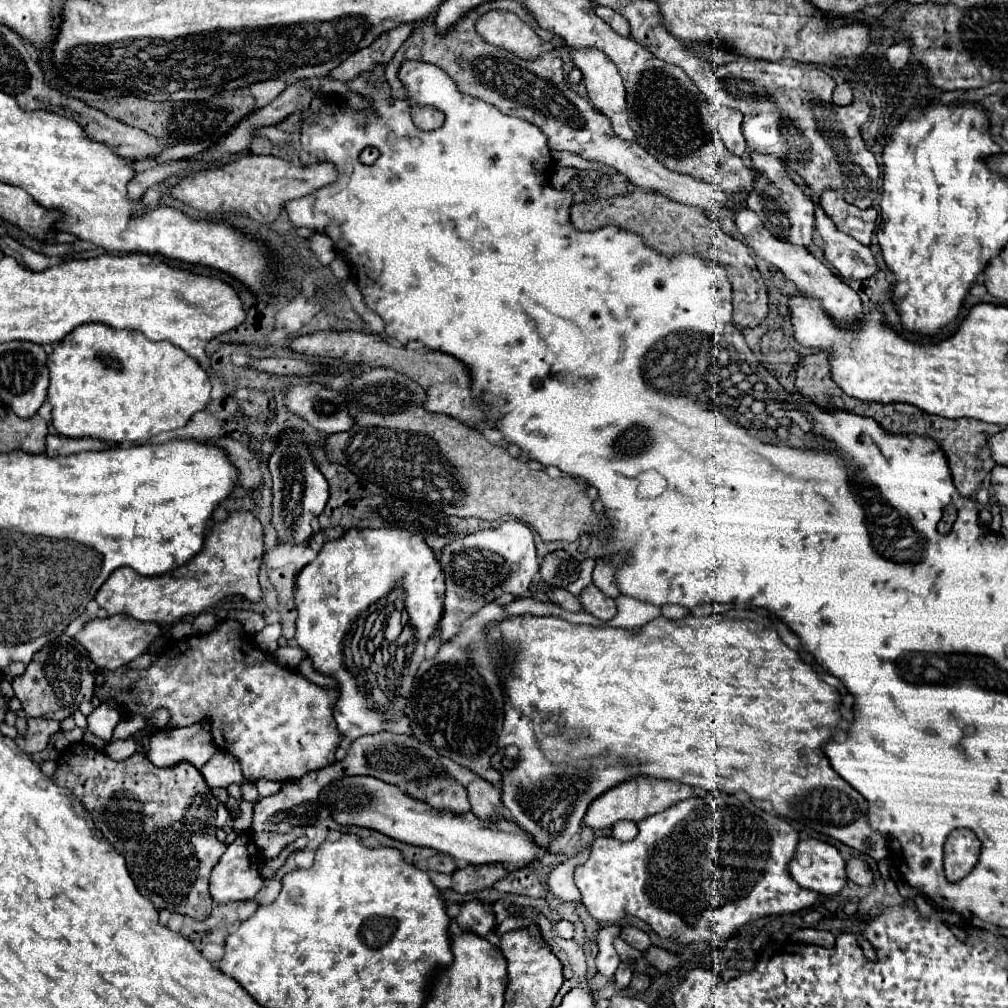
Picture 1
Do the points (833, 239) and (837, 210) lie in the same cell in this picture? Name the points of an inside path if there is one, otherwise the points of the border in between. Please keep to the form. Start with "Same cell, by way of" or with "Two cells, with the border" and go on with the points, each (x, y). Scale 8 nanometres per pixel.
Two cells, with the border (820, 206), (836, 223), (837, 229), (841, 233), (847, 234), (849, 237), (858, 240), (858, 242), (869, 246)

